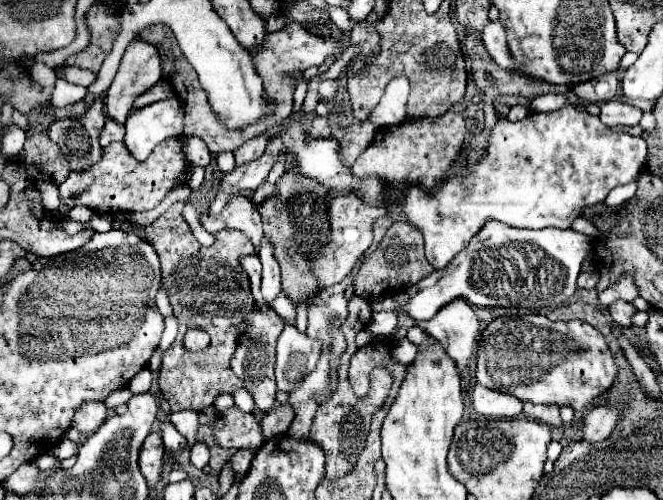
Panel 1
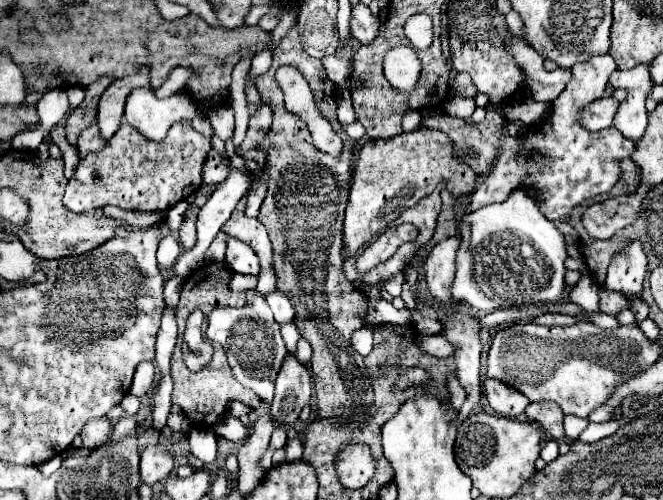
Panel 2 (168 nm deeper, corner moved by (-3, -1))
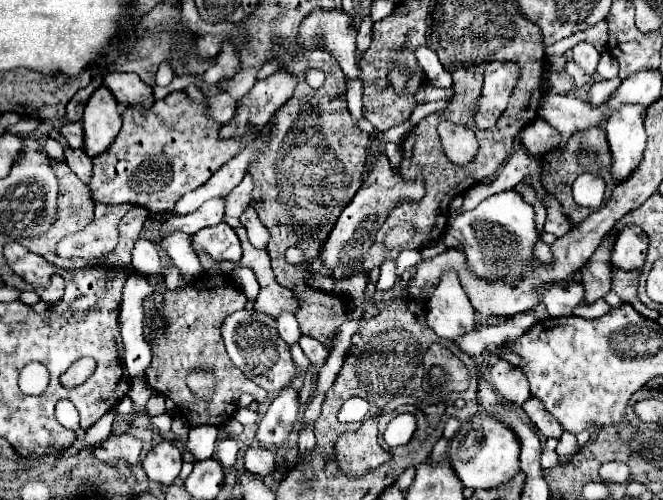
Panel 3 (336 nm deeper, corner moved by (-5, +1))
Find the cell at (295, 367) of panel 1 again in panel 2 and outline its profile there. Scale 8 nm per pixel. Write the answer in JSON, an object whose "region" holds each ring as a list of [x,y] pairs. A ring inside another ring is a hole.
{"region":[[[292,352],[284,358],[284,364],[276,378],[276,396],[272,400],[272,416],[280,426],[290,426],[298,420],[300,410],[310,404],[312,374],[296,360]]]}

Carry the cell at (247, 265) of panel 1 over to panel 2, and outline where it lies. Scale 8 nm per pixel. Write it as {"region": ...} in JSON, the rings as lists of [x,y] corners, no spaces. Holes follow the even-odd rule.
{"region":[[[228,238],[226,262],[238,274],[244,274],[244,276],[258,276],[260,274],[256,252],[252,252],[252,248],[248,244],[244,244],[236,238]]]}

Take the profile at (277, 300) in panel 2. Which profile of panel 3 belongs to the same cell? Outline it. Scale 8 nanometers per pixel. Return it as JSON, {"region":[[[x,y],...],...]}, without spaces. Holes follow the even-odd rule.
{"region":[[[280,314],[280,318],[278,318],[278,332],[280,332],[280,336],[282,336],[282,340],[288,344],[288,346],[294,346],[294,344],[298,344],[298,338],[302,336],[300,334],[300,328],[298,328],[298,320],[296,320],[296,316],[294,314]]]}

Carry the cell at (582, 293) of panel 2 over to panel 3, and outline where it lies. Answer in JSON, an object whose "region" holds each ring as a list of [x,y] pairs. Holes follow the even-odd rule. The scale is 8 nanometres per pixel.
{"region":[[[566,280],[548,286],[542,292],[542,304],[546,306],[546,312],[550,316],[570,316],[574,306],[584,300],[584,290],[580,284]]]}

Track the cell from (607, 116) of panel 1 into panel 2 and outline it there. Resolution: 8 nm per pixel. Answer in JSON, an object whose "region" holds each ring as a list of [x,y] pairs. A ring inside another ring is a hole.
{"region":[[[606,96],[606,98],[600,98],[592,104],[588,104],[584,110],[582,110],[582,126],[588,128],[588,130],[604,130],[604,128],[610,128],[612,126],[612,120],[616,116],[616,108],[618,108],[618,100],[614,96]]]}

